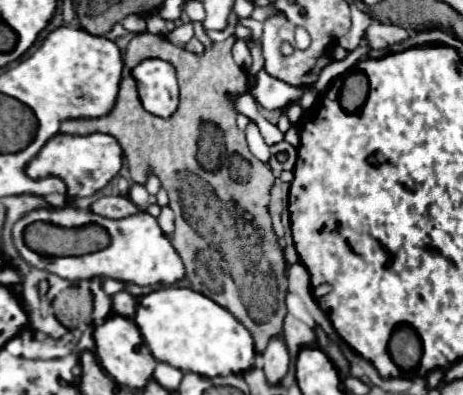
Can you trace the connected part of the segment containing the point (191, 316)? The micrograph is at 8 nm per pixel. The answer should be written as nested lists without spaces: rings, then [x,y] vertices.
[[[167,287],[167,289],[153,291],[145,297],[141,297],[137,315],[133,321],[139,327],[139,333],[145,339],[147,347],[151,349],[153,357],[157,361],[163,361],[163,363],[169,363],[169,365],[181,369],[183,373],[189,371],[189,373],[197,373],[203,377],[217,377],[217,375],[225,377],[229,373],[239,375],[239,373],[255,369],[257,353],[255,353],[255,341],[249,335],[249,329],[225,307],[217,305],[213,299],[209,299],[203,293],[197,293],[193,289]]]

